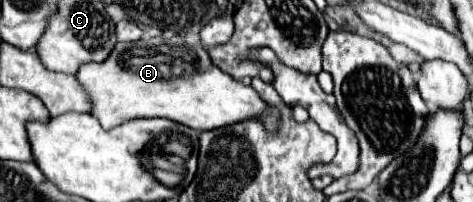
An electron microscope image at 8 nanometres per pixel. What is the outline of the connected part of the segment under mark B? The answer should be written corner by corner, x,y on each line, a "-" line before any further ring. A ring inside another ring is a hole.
162,38
118,42
108,60
100,64
84,64
78,70
76,78
88,90
94,104
92,114
100,120
104,130
110,130
134,118
168,118
198,132
258,118
262,120
266,132
272,134
278,130
278,110
270,108
256,94
256,90
252,90
252,86
230,78
230,74
214,66
202,48
184,60
178,60
178,76
172,76
172,64
176,60
178,46
166,44
-
212,78
214,82
208,82

